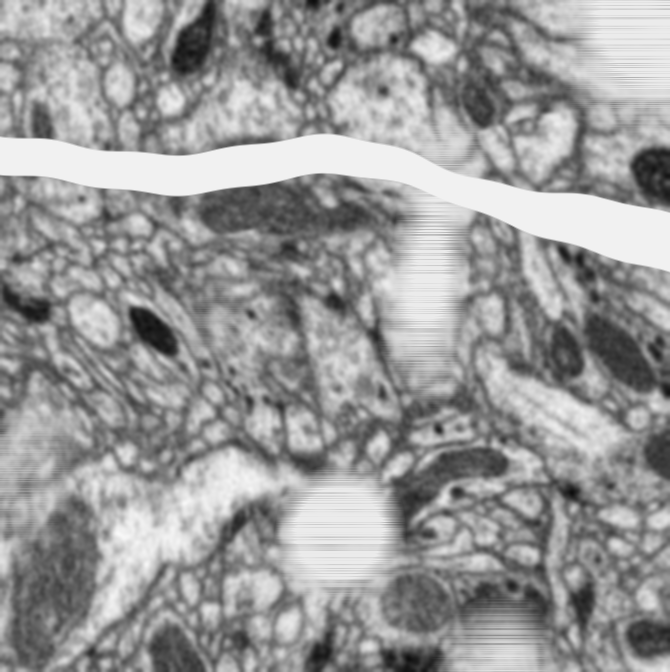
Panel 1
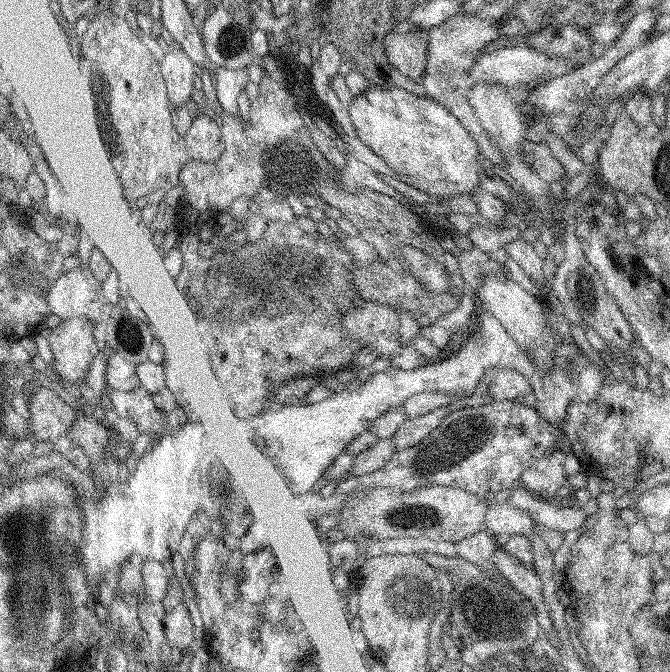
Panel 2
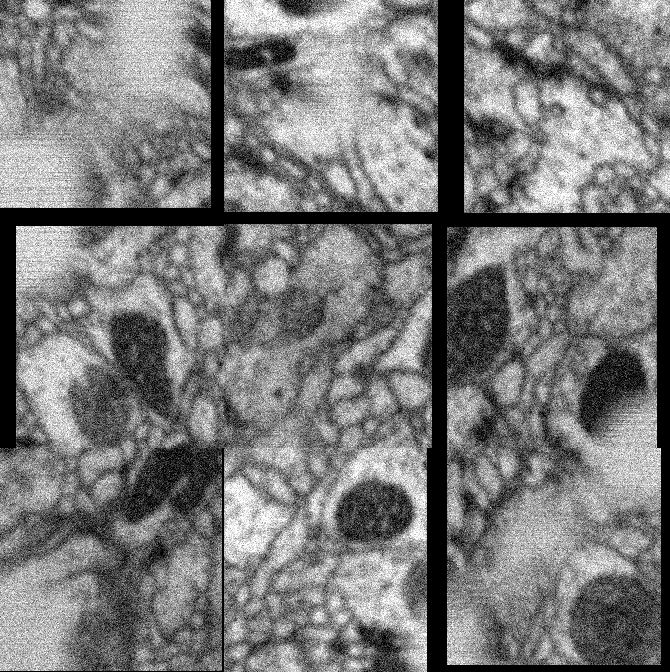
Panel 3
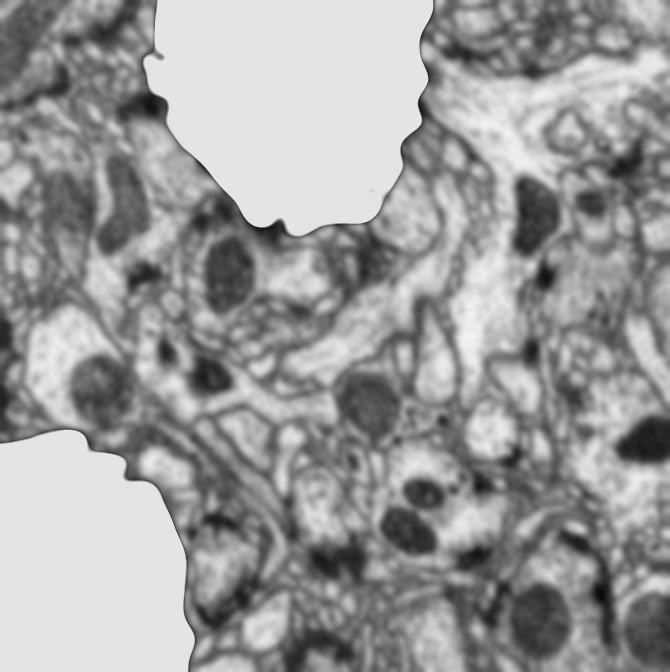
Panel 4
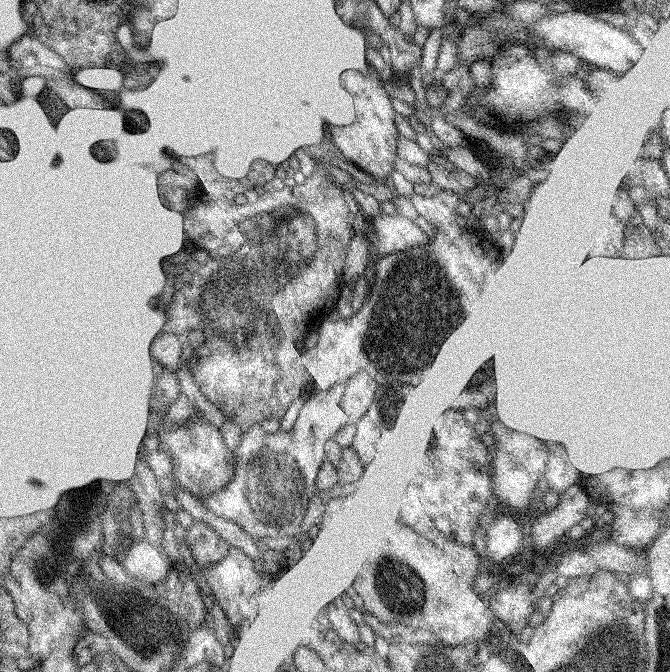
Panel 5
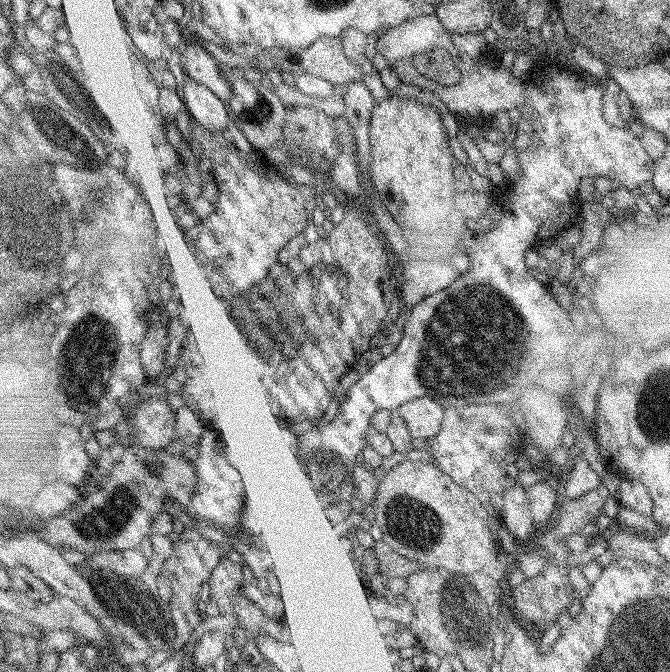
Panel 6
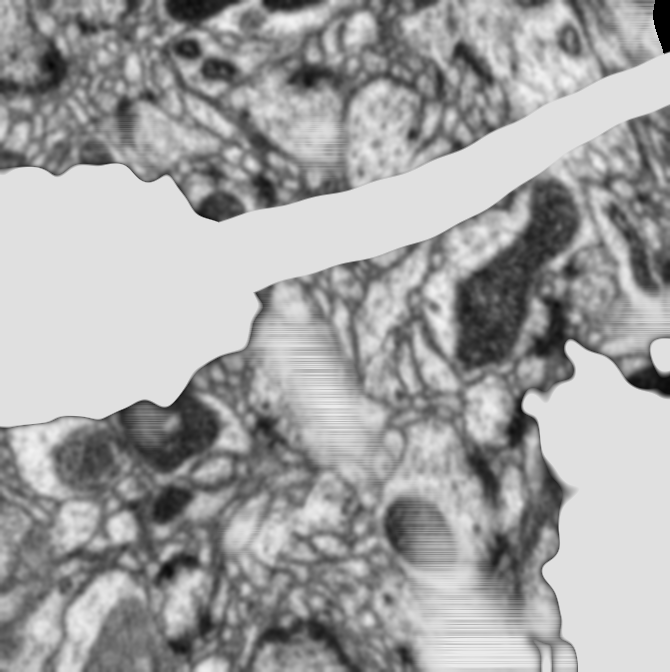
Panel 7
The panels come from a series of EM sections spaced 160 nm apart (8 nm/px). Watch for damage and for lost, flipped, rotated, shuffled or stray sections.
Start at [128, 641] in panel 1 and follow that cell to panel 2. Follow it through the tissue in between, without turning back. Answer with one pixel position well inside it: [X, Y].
[113, 662]

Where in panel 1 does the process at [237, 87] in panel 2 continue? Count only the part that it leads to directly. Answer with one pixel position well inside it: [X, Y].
[171, 102]

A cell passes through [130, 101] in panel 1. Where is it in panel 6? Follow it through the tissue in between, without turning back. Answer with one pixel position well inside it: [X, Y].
[203, 104]

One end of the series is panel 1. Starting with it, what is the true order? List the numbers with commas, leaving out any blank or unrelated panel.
1, 2, 5, 6, 3, 7, 4

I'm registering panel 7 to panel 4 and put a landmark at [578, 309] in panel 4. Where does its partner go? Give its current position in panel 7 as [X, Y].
[604, 305]

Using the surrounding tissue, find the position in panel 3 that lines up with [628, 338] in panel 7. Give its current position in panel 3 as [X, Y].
[589, 326]

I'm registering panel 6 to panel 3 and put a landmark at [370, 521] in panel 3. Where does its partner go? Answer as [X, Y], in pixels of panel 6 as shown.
[415, 531]

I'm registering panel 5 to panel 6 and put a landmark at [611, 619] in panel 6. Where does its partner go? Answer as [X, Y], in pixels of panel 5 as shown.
[583, 632]

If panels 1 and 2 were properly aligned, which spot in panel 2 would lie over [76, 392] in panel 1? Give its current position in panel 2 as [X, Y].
[30, 404]

